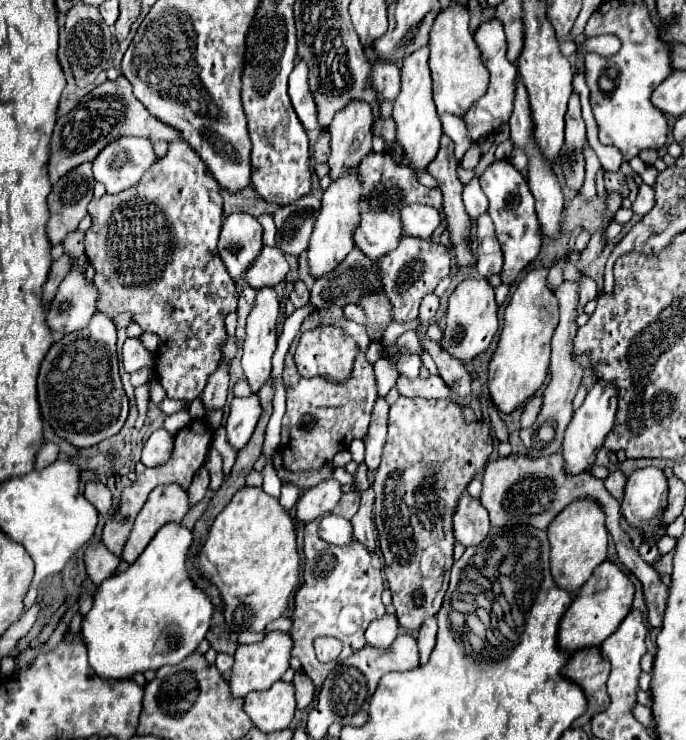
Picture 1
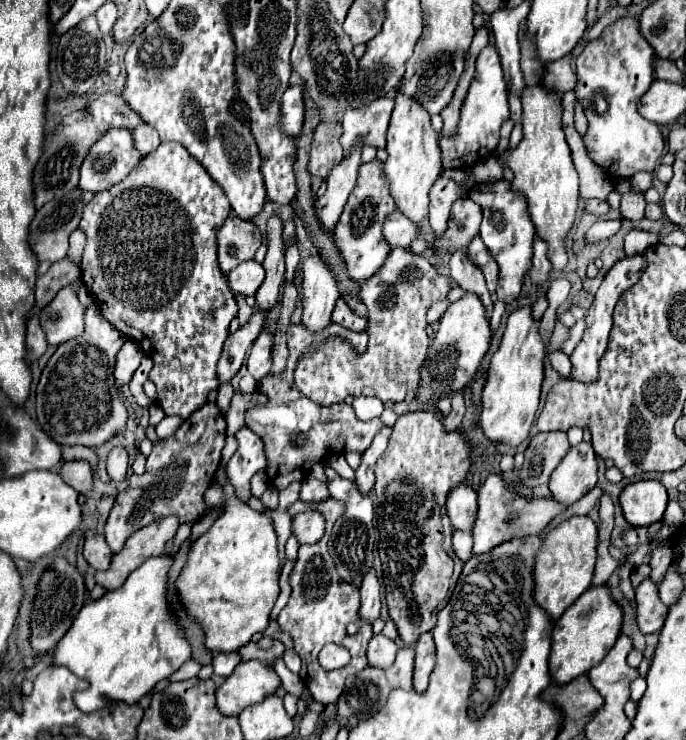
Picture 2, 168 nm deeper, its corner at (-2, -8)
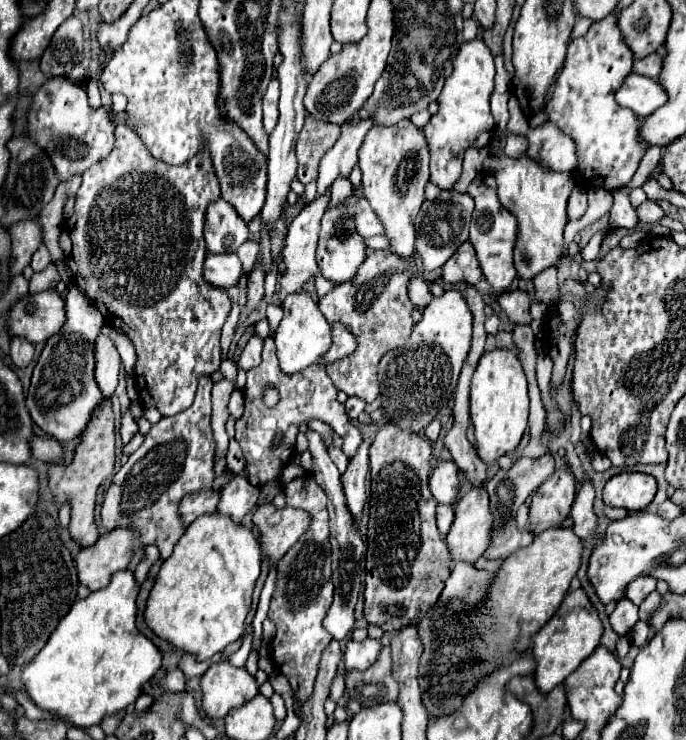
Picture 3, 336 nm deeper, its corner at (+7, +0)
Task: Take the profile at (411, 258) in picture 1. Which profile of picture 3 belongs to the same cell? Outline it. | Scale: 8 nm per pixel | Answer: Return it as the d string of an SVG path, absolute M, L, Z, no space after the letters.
M371 250L365 258L365 262L359 266L359 272L347 280L337 284L327 296L319 300L319 310L327 318L327 322L343 322L353 330L353 334L359 340L359 350L355 350L351 356L337 360L335 364L327 366L327 374L333 380L337 390L343 390L347 396L359 396L365 402L373 402L379 396L379 376L377 376L377 366L379 360L395 348L401 348L411 332L413 332L413 316L411 312L415 310L413 302L409 300L409 282L415 276L415 262L401 258L399 254L391 254L391 250Z

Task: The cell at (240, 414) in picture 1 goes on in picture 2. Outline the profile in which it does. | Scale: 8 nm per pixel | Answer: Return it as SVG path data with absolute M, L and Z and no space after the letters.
M240 428L236 432L238 438L238 450L230 458L226 470L228 470L228 480L234 486L234 494L238 500L248 502L250 500L250 478L266 466L264 458L264 446L262 440L248 428Z

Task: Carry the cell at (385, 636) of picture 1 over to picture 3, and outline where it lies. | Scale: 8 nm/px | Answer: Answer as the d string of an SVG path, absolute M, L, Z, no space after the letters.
M365 638L361 642L357 640L347 640L345 644L345 668L351 670L367 670L369 666L373 666L379 658L379 652L381 652L383 644L381 640L375 640L375 638Z

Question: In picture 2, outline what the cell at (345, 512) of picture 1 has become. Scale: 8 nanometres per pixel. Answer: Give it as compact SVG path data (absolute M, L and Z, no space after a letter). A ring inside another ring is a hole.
M328 498L326 502L320 502L314 510L318 510L326 518L326 534L318 544L300 546L298 560L296 560L292 574L290 574L292 594L290 594L286 608L278 614L278 624L280 624L282 632L288 632L294 640L294 652L302 658L300 678L306 684L310 696L316 702L334 704L344 690L346 678L354 676L366 668L366 646L374 634L372 634L372 626L364 626L356 636L348 636L346 626L350 622L358 620L360 592L358 592L358 588L340 580L336 566L334 566L334 562L328 554L328 548L326 548L332 526L340 518L340 514L344 512L344 506L342 506L342 502ZM330 642L348 648L351 655L349 664L340 670L334 670L334 672L328 672L318 664L318 652L322 650L322 646L326 646Z

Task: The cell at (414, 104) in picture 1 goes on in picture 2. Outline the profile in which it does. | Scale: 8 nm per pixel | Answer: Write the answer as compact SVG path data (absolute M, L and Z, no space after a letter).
M402 94L396 96L396 106L386 134L386 152L388 158L382 162L382 172L390 184L388 190L396 202L396 208L406 214L406 218L410 218L416 226L422 226L422 222L428 218L428 192L434 186L436 178L442 174L442 152L438 146L438 134L430 126L430 114L424 112L418 102Z

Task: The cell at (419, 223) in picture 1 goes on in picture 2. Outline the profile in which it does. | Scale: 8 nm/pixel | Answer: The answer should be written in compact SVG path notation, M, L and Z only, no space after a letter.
M398 210L388 214L382 226L384 240L390 244L390 248L408 248L414 238L418 238L420 230Z

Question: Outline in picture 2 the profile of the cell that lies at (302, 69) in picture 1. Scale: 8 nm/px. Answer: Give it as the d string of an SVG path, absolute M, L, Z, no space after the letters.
M290 86L282 98L280 98L280 126L284 134L290 138L296 138L304 124L304 100L302 100L302 88Z

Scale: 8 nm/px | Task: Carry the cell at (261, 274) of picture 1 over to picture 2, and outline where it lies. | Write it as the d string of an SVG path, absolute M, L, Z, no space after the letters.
M250 260L250 262L240 262L230 274L228 274L228 286L234 294L242 296L254 296L258 286L264 280L264 268L262 264Z

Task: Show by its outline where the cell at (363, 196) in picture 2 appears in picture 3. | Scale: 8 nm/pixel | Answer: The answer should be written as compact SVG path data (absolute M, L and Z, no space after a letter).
M353 188L353 192L343 202L327 208L327 212L323 214L321 236L319 236L319 246L317 246L317 264L319 264L321 274L327 280L335 282L335 284L341 284L341 282L349 280L351 276L355 276L357 268L363 264L363 260L367 256L365 238L357 232L357 228L353 224L359 198L363 198L363 190L361 188Z

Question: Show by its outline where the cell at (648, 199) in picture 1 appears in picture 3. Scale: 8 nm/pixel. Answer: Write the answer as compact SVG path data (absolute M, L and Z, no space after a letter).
M645 200L639 208L637 208L637 214L639 214L639 220L641 222L659 222L661 218L663 218L663 210L655 204L655 202L651 202L651 200Z

